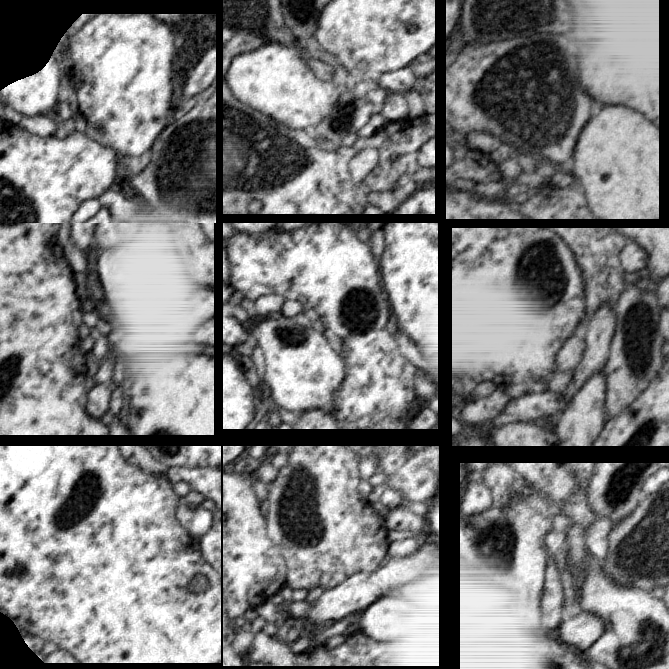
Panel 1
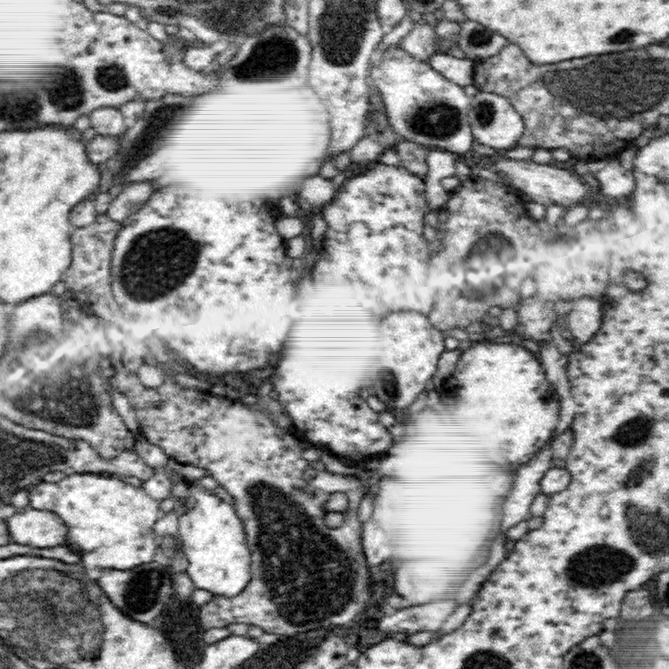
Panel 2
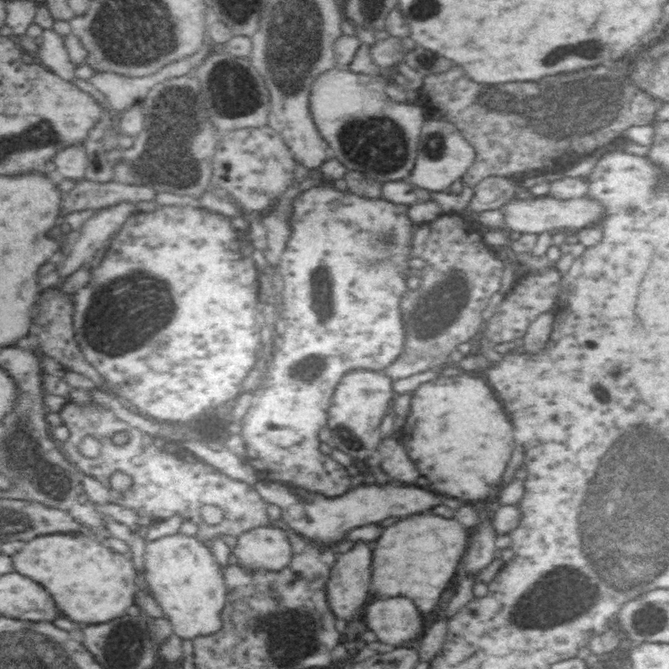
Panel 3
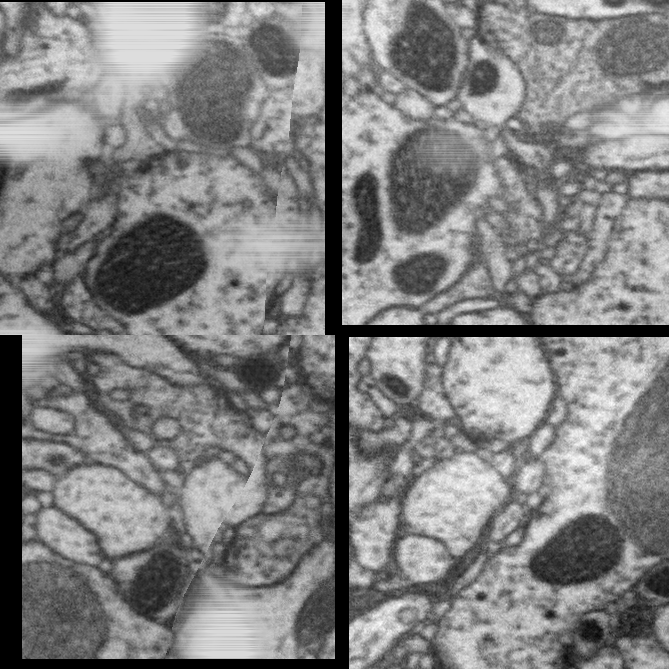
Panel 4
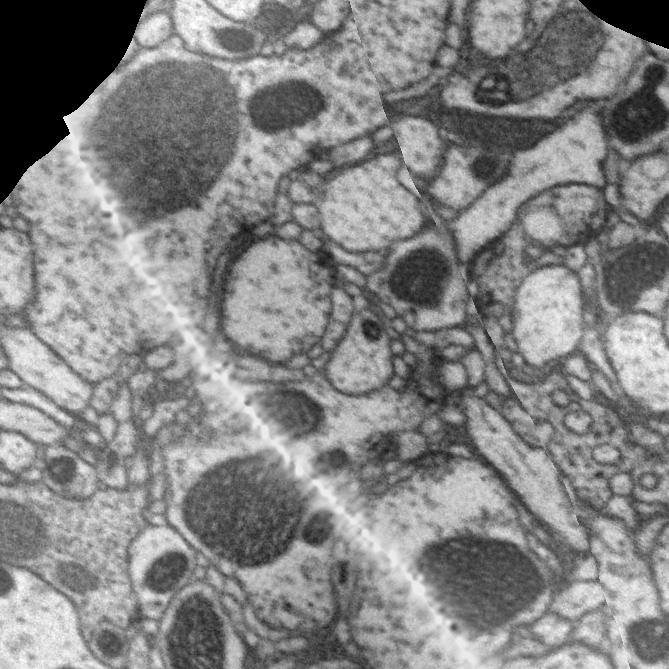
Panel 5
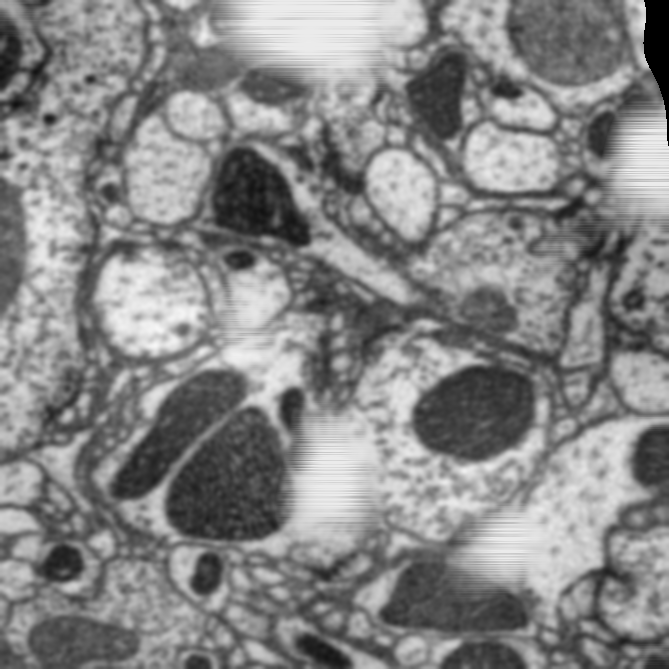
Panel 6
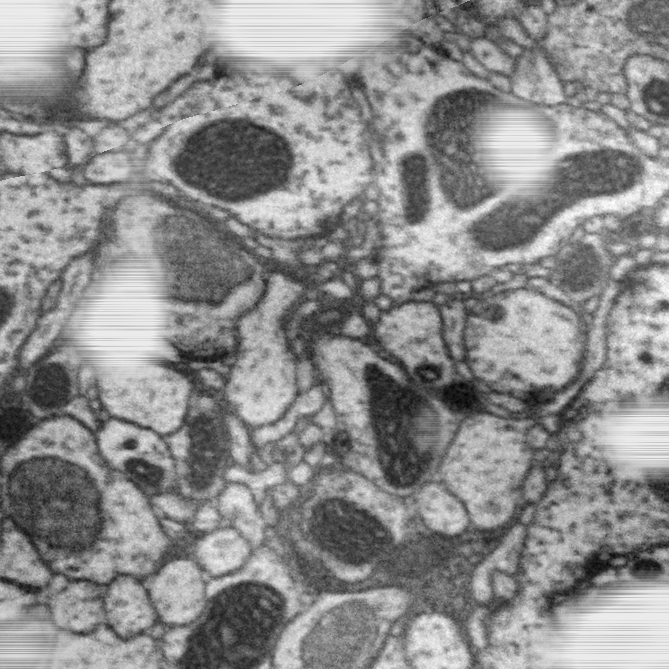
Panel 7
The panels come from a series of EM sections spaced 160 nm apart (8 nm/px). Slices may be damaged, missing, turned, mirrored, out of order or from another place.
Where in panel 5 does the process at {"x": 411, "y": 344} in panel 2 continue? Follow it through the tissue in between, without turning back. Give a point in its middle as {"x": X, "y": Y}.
{"x": 361, "y": 360}

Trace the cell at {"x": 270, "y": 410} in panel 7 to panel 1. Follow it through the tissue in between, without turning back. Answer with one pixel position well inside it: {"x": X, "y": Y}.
{"x": 275, "y": 80}

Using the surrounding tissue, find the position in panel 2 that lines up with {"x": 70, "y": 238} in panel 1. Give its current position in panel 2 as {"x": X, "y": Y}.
{"x": 472, "y": 609}

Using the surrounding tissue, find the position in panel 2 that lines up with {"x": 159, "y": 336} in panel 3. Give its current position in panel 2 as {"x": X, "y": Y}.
{"x": 187, "y": 282}

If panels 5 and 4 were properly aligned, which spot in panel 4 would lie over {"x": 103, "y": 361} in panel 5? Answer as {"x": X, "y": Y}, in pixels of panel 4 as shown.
{"x": 625, "y": 233}

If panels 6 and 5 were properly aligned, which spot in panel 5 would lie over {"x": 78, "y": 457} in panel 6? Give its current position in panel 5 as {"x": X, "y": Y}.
{"x": 140, "y": 401}

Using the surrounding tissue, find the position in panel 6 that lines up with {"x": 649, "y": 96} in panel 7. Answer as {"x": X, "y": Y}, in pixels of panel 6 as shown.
{"x": 89, "y": 573}

